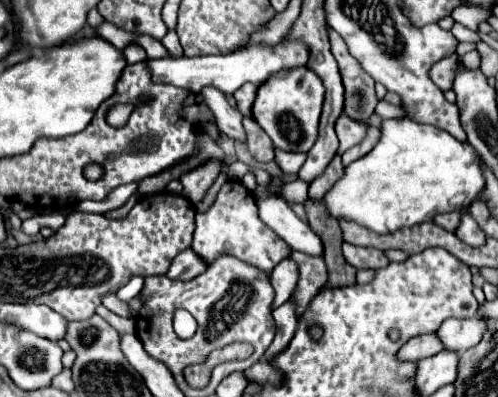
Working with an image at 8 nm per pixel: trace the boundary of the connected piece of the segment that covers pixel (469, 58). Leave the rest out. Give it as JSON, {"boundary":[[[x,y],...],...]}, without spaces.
{"boundary":[[[477,50],[471,51],[460,57],[460,64],[465,69],[478,69],[480,65],[480,55]]]}

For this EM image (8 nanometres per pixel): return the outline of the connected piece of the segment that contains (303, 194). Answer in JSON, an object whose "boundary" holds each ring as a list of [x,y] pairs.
{"boundary":[[[291,181],[291,183],[283,183],[281,189],[281,199],[285,199],[287,203],[305,203],[307,201],[307,183],[305,181]]]}

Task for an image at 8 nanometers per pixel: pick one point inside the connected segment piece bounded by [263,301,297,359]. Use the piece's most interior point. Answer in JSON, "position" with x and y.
{"position":[284,316]}

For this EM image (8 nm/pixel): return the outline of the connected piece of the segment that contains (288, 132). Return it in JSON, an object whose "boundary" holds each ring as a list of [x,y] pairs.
{"boundary":[[[307,67],[279,73],[271,77],[263,87],[257,89],[253,105],[253,117],[261,129],[271,137],[273,145],[291,153],[307,153],[317,139],[317,125],[323,107],[325,87],[321,79]]]}

